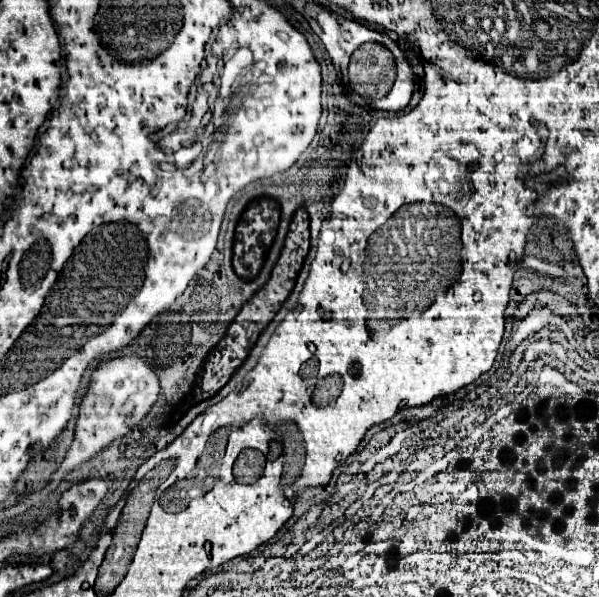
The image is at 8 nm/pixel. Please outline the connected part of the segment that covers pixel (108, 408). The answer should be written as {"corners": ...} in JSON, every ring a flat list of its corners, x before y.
{"corners":[[122,355,122,357,114,357,106,363,100,363,94,369,94,373,90,377,90,385,86,389,86,395,80,401,80,413,78,413,78,421,76,421,74,441,56,471,58,483,60,483,60,477,64,477,76,465,88,461,94,453,106,449,114,439,124,437,150,411,150,407,158,399,158,393,160,393,158,375,142,357]]}

